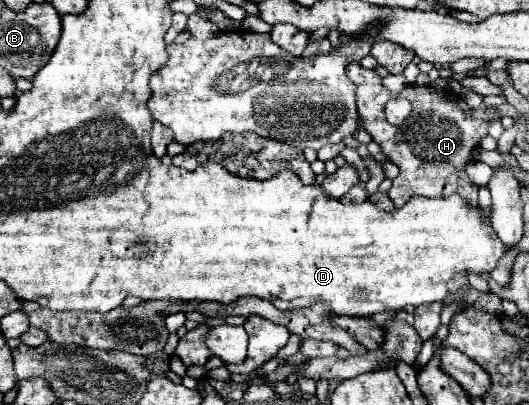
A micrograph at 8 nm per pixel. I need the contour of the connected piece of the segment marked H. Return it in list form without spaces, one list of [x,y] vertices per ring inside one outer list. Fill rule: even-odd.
[[[358,63],[350,65],[348,77],[358,83],[356,105],[362,117],[362,127],[372,135],[372,139],[382,145],[382,151],[392,163],[400,167],[400,175],[392,181],[387,194],[396,207],[402,207],[413,196],[437,198],[442,196],[445,186],[444,175],[460,171],[468,161],[472,161],[472,151],[488,135],[488,125],[500,119],[494,107],[480,105],[470,109],[466,101],[448,91],[430,89],[430,85],[406,85],[402,97],[410,99],[414,105],[412,115],[404,125],[390,125],[384,117],[384,105],[390,99],[390,91],[382,85],[382,77],[374,69],[366,69]]]

